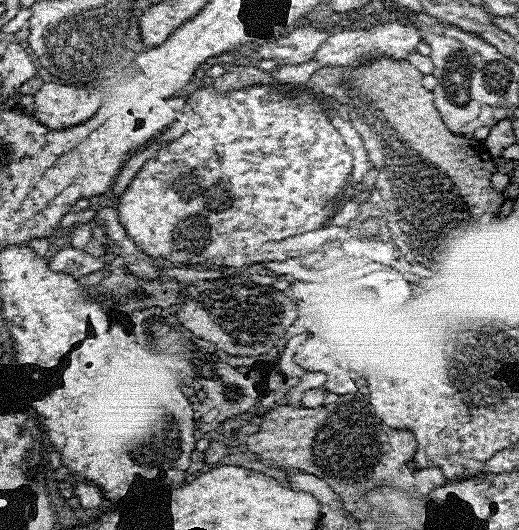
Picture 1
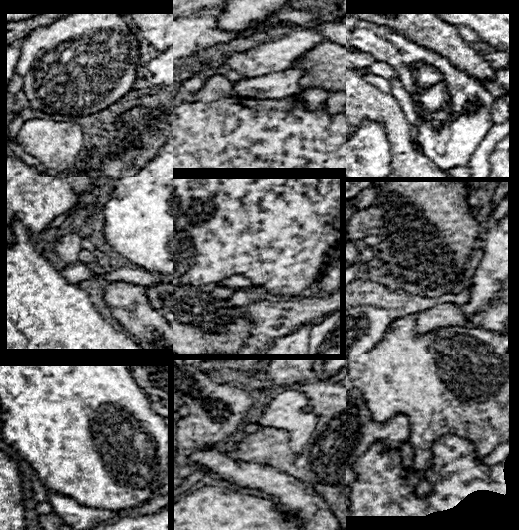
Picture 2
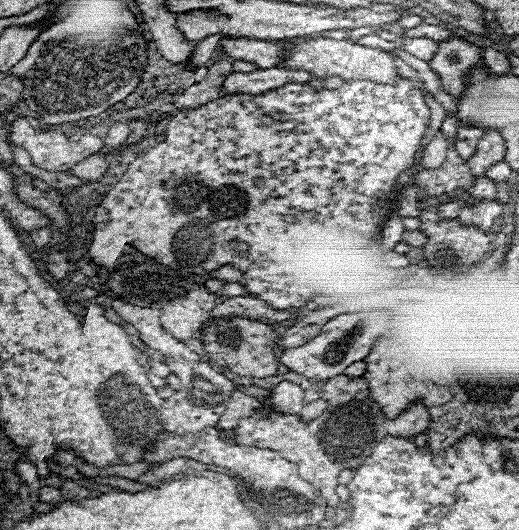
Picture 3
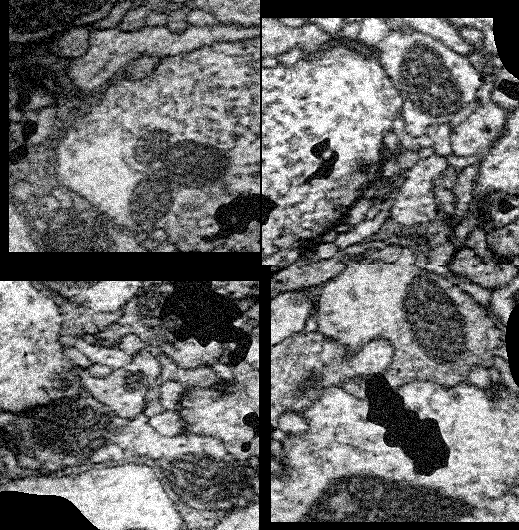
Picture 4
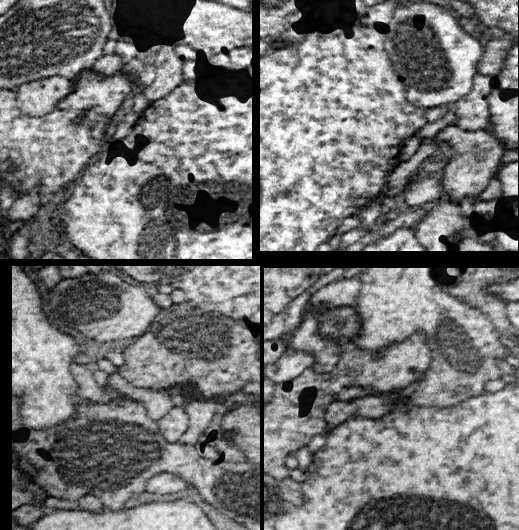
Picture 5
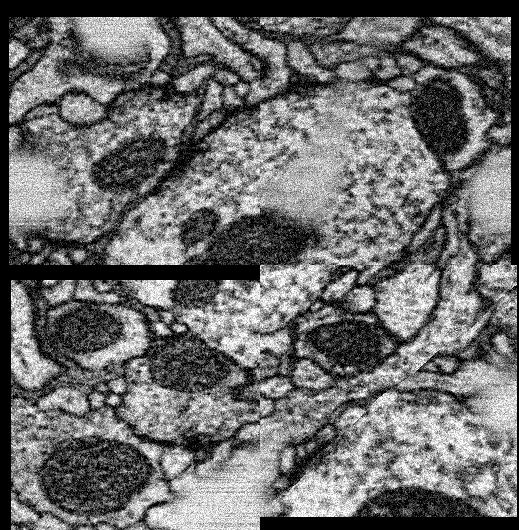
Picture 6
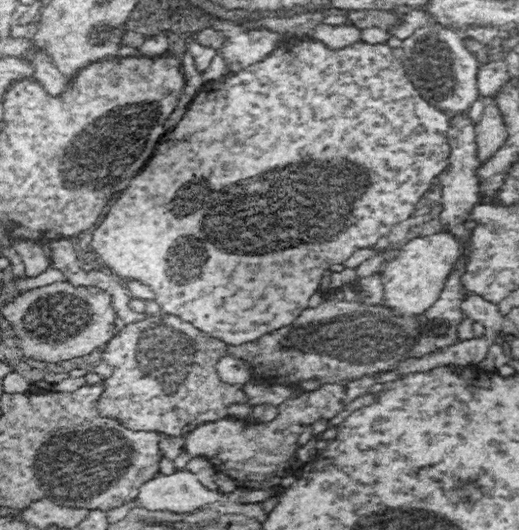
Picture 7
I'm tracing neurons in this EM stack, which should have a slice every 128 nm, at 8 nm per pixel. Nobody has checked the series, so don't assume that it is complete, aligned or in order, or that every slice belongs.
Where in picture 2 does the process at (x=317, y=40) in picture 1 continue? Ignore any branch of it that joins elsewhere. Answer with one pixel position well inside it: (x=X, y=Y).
(x=279, y=57)

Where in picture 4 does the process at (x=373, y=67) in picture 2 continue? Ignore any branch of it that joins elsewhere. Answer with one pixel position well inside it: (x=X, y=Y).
(x=372, y=30)

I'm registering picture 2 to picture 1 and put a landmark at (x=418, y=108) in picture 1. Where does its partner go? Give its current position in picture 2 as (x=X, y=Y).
(x=399, y=144)

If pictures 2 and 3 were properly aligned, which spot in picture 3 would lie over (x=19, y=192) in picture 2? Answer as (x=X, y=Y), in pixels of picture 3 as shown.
(x=12, y=209)

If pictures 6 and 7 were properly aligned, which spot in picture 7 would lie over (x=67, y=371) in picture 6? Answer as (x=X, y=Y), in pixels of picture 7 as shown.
(x=59, y=359)

